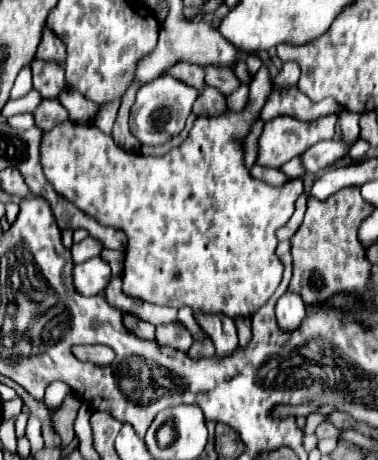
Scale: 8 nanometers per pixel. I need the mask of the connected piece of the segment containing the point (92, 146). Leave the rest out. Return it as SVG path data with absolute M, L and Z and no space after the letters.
M261 67L257 71L257 75L253 77L251 85L249 85L247 109L243 109L239 113L227 111L227 117L197 117L197 121L193 123L193 129L189 131L187 139L177 149L171 149L169 153L165 153L161 157L145 157L141 153L123 151L121 147L117 147L113 143L113 139L109 135L101 133L95 125L81 125L81 123L65 121L65 123L53 127L51 131L43 133L39 159L41 159L43 175L47 177L47 181L51 181L53 189L61 197L67 197L67 201L71 201L75 207L83 209L83 213L87 213L89 217L95 217L101 225L109 225L109 227L119 229L119 231L123 231L127 235L125 267L123 267L123 275L121 275L121 279L123 279L123 293L127 293L129 297L153 303L153 305L171 305L175 309L181 309L183 305L187 305L187 307L191 307L193 313L195 311L211 313L211 315L223 313L223 315L227 315L231 319L235 319L235 317L251 317L275 293L275 289L281 283L281 275L283 275L283 263L275 255L275 249L277 249L277 243L279 243L277 237L275 237L275 231L279 227L283 227L289 221L289 217L293 215L293 205L295 205L295 199L303 193L303 183L301 183L301 179L291 179L289 183L285 183L281 187L271 187L271 185L251 177L249 169L243 165L243 149L239 149L239 137L243 137L243 133L247 133L247 129L251 129L251 121L259 119L259 113L261 113L263 105L267 103L269 93L271 93L269 71L267 71L267 67Z

